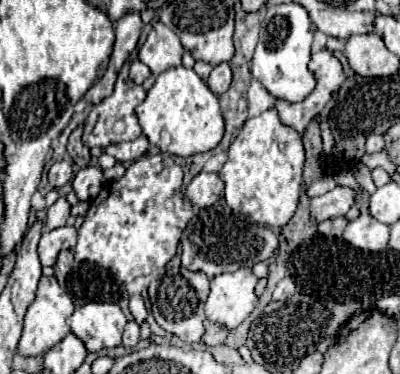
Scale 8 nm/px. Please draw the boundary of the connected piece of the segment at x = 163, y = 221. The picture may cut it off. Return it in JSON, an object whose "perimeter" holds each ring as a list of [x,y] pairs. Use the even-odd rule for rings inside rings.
{"perimeter":[[[168,153],[142,155],[126,169],[126,175],[122,179],[104,185],[100,195],[90,203],[84,223],[78,229],[78,243],[74,249],[76,261],[92,261],[102,265],[116,279],[124,283],[124,289],[130,296],[141,294],[141,291],[136,291],[136,278],[150,275],[152,271],[164,267],[176,255],[180,235],[192,217],[194,217],[194,207],[182,193],[180,165],[174,163],[174,159]]]}

